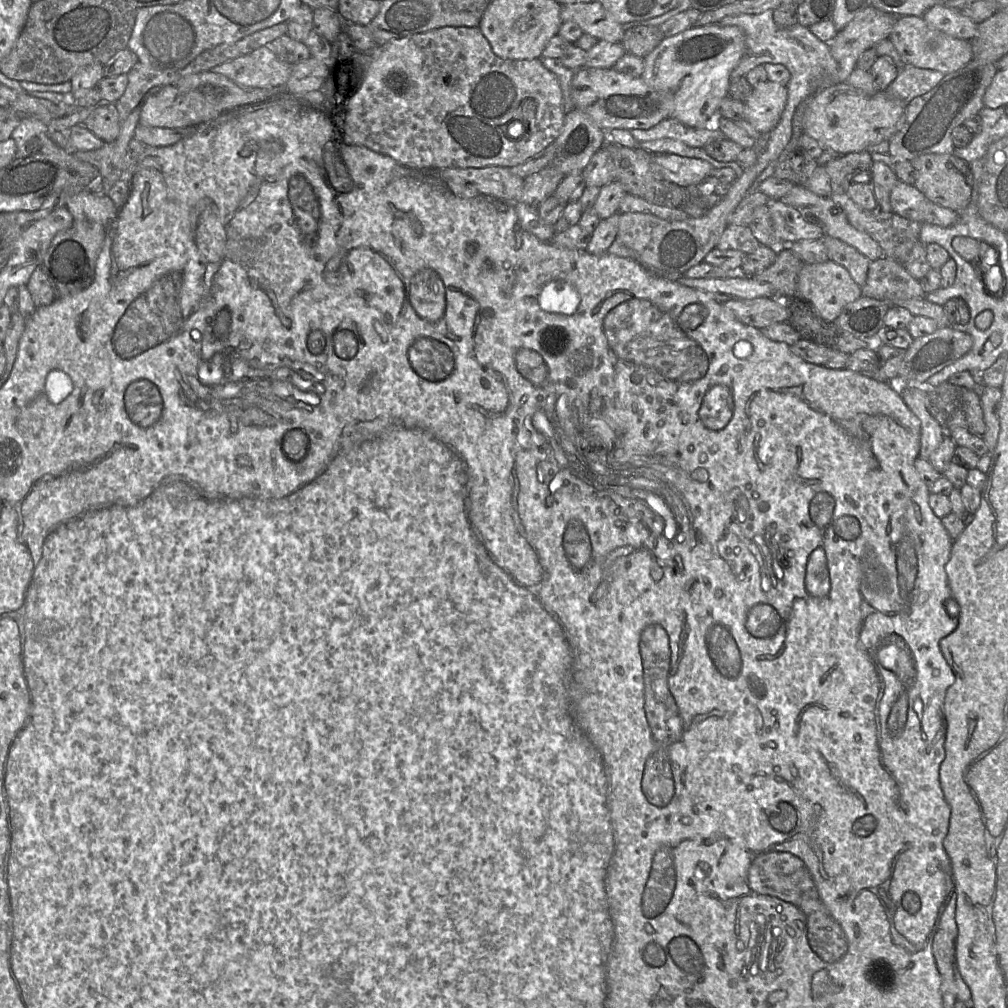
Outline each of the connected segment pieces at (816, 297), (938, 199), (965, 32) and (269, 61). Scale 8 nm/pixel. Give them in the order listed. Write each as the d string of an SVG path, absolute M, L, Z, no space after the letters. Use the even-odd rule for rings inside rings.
M827 260L823 263L804 263L797 278L797 295L810 302L818 315L826 321L834 321L843 308L862 296L861 287L841 265Z
M923 154L911 161L916 170L914 187L927 200L957 213L963 211L972 200L973 175L963 159L953 154Z
M936 4L922 17L927 25L952 37L970 41L977 32L977 25L969 17L963 16L943 4Z
M262 46L215 66L211 71L225 75L241 87L272 88L286 85L292 67L269 46Z

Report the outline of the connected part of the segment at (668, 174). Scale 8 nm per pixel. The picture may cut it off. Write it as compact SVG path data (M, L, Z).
M654 154L653 163L656 174L684 188L696 188L713 169L704 160L674 154Z

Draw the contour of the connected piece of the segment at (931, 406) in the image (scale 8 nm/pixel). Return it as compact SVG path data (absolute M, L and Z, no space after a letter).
M945 381L935 387L927 387L926 384L926 394L928 411L946 432L955 428L964 428L972 434L981 437L984 435L986 424L979 390L969 390Z

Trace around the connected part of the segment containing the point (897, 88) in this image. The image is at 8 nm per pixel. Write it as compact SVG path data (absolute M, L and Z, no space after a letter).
M905 65L899 68L897 77L885 91L908 104L915 97L929 92L944 76L936 70Z

